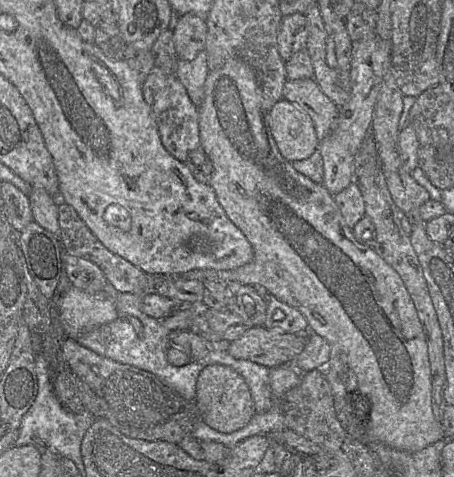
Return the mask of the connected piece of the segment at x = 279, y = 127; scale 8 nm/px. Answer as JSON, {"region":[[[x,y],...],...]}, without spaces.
{"region":[[[281,99],[272,106],[269,127],[279,152],[291,163],[309,158],[318,149],[313,121],[288,100]]]}

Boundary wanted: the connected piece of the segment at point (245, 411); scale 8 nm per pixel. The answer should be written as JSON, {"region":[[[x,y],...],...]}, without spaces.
{"region":[[[220,364],[206,366],[199,374],[196,404],[200,419],[210,428],[224,434],[244,428],[256,414],[253,398],[244,378],[231,367]]]}

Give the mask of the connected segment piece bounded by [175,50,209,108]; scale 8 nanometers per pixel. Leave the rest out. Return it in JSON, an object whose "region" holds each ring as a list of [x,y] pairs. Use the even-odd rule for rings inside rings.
{"region":[[[201,51],[191,61],[178,60],[175,76],[183,84],[192,103],[199,108],[204,100],[204,84],[209,73],[207,53]]]}

